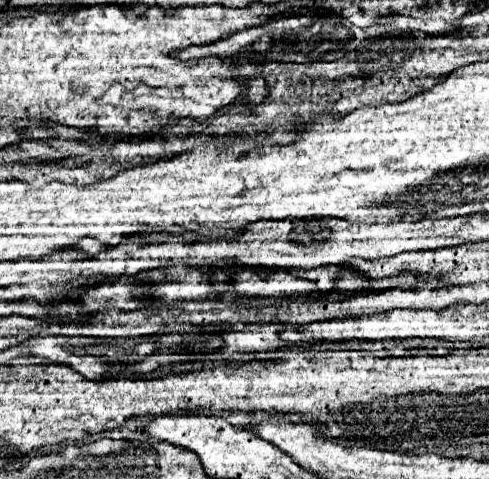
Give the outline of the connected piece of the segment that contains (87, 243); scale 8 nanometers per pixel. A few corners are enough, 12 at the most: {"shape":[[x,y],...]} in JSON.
{"shape":[[83,238],[75,250],[97,254],[107,246],[95,238]]}

